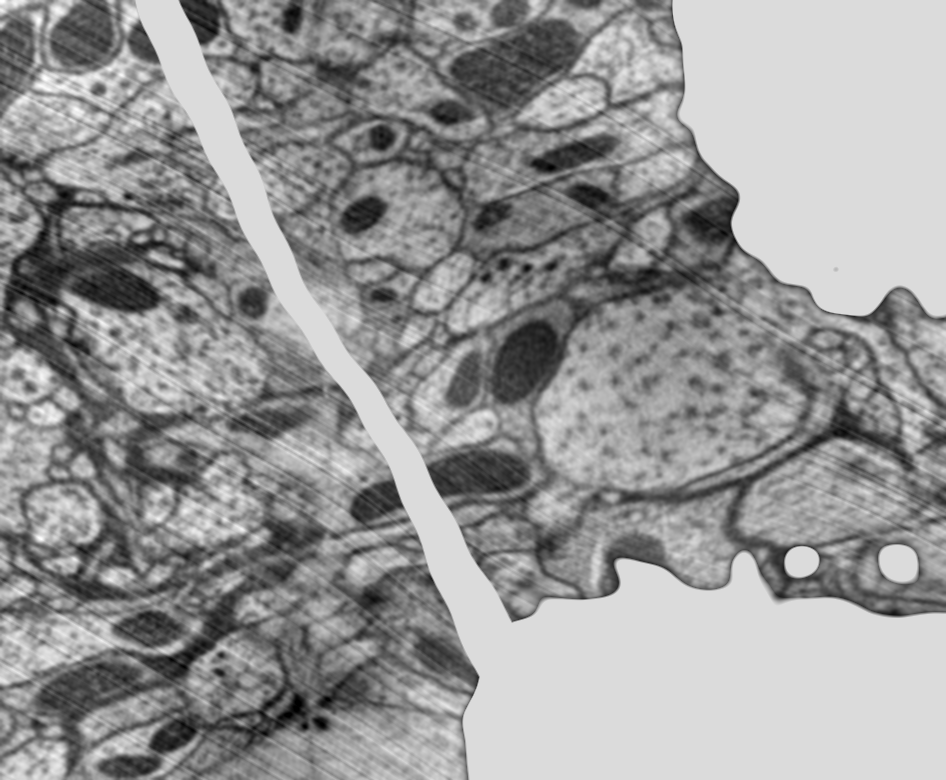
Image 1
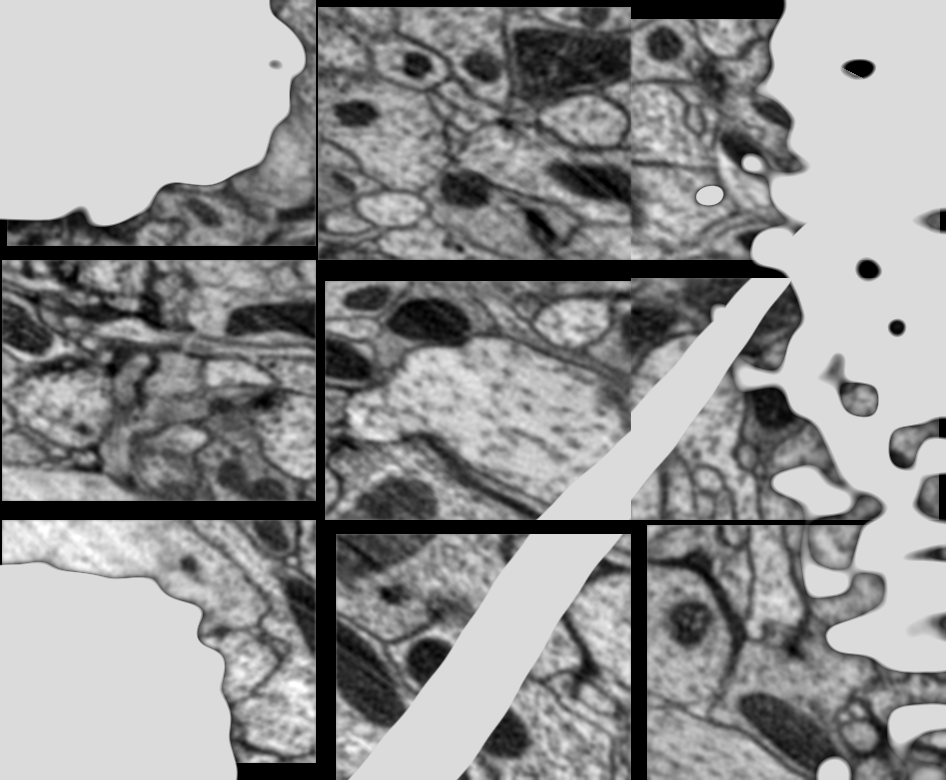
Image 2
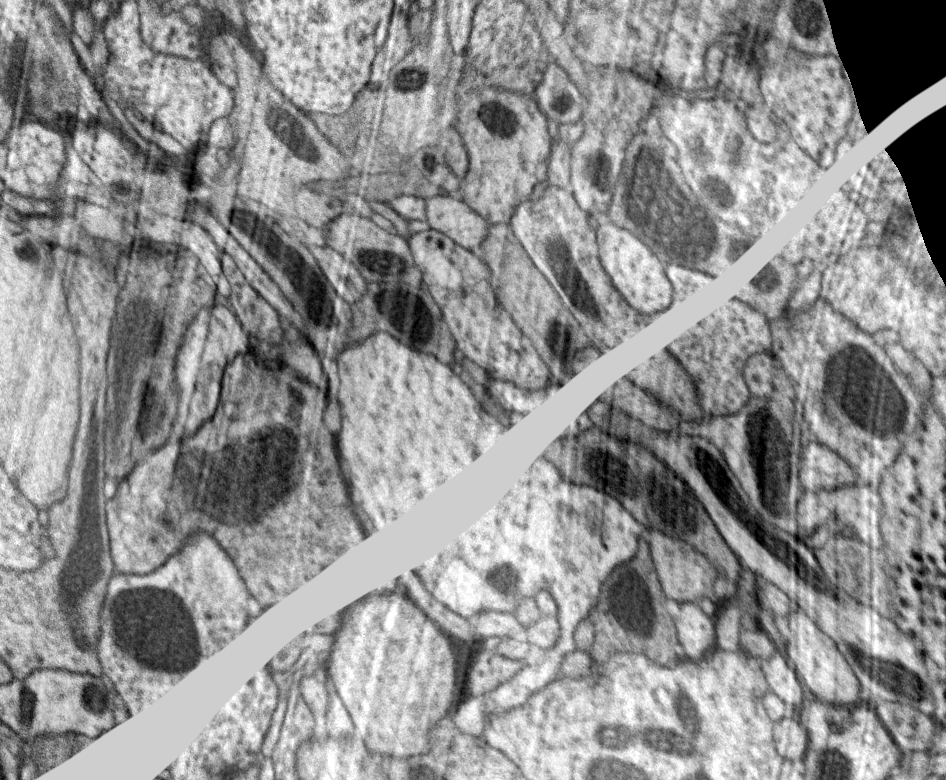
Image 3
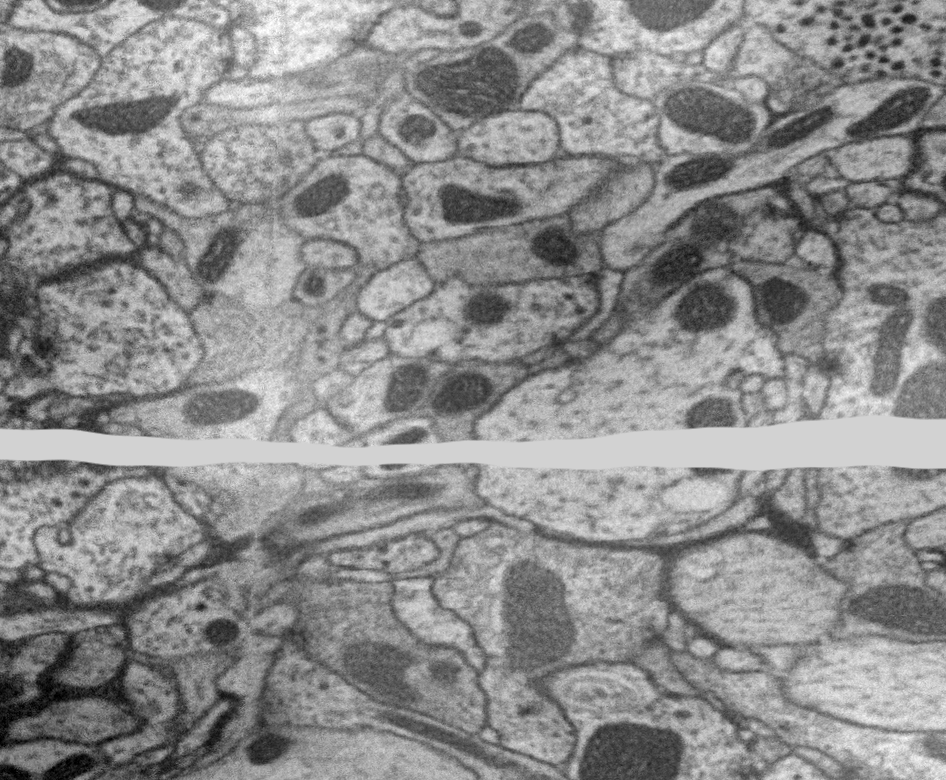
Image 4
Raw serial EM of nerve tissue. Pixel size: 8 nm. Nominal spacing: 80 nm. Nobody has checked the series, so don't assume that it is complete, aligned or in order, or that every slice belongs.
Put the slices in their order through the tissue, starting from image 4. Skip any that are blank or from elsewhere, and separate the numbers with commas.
4, 3, 1, 2

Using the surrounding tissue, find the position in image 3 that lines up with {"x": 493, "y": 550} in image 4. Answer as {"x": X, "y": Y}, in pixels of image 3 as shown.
{"x": 299, "y": 400}

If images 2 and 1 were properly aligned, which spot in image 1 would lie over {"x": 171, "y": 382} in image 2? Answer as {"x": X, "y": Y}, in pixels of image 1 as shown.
{"x": 328, "y": 594}

